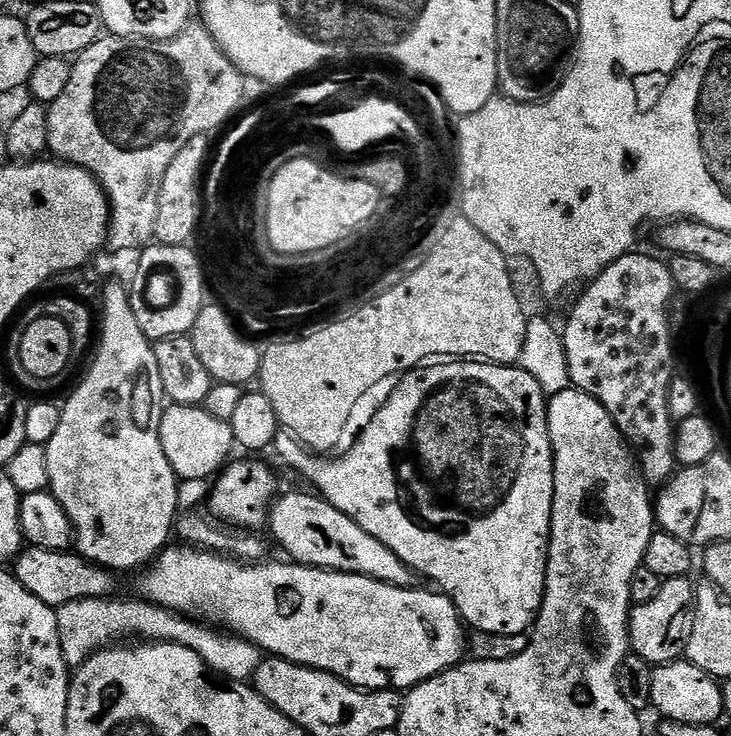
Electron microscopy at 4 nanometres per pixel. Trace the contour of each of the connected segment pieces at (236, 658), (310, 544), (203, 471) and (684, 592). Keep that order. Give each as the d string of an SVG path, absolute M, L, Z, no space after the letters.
M108 596L82 598L66 602L55 609L58 622L58 636L61 639L62 654L69 669L75 670L100 649L113 642L124 642L129 638L139 638L144 642L163 642L186 646L206 662L209 673L233 682L251 681L260 663L266 659L260 647L242 636L225 634L204 622L197 622L187 616L171 612L143 598L136 600L112 600Z
M288 492L272 505L270 529L272 536L289 552L291 559L309 568L326 568L329 572L349 572L355 576L369 576L390 586L410 588L417 583L417 573L394 554L378 538L366 534L344 512L319 495L307 496L304 492Z
M172 404L165 407L160 419L160 437L166 462L170 462L177 477L184 482L215 477L229 463L233 455L231 452L234 452L231 423L214 418L214 414L195 404Z
M688 576L665 580L650 602L633 607L632 617L628 619L630 648L647 664L673 664L685 655L688 635L692 629L692 607L696 605L696 589L693 581L690 581Z

